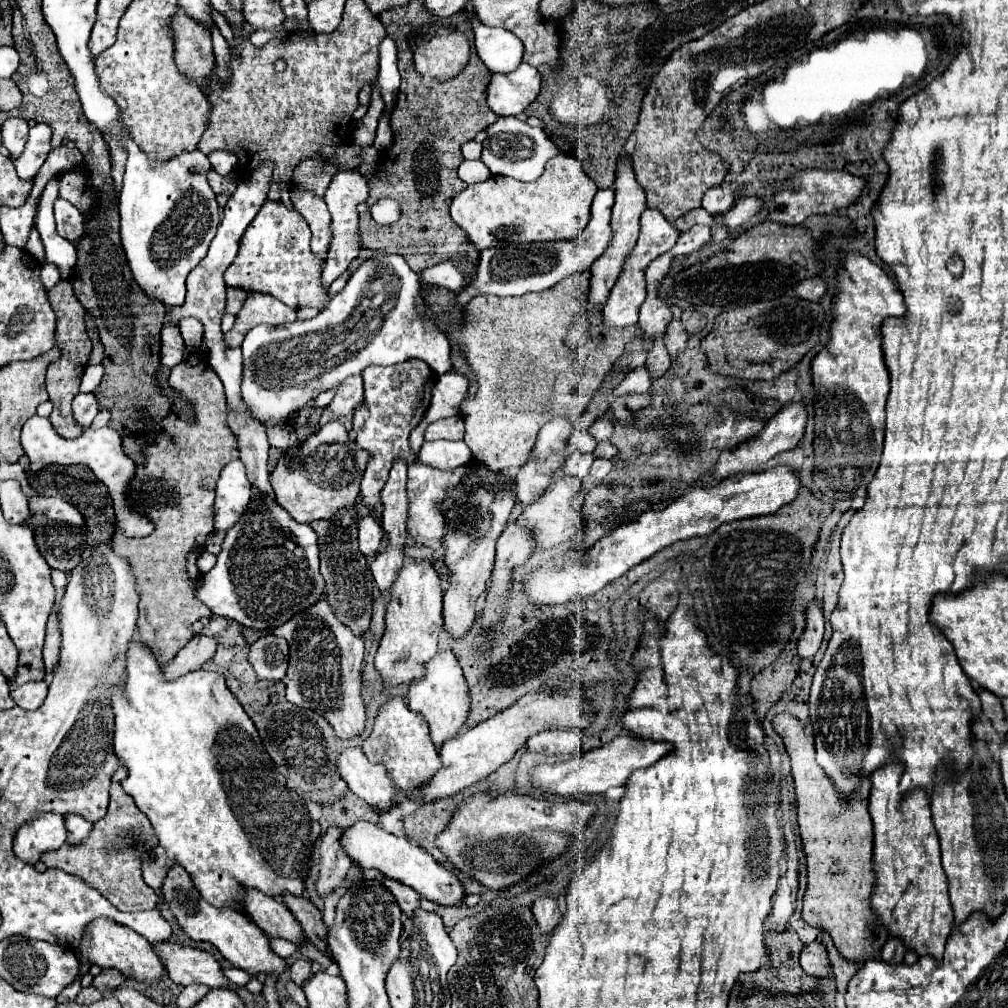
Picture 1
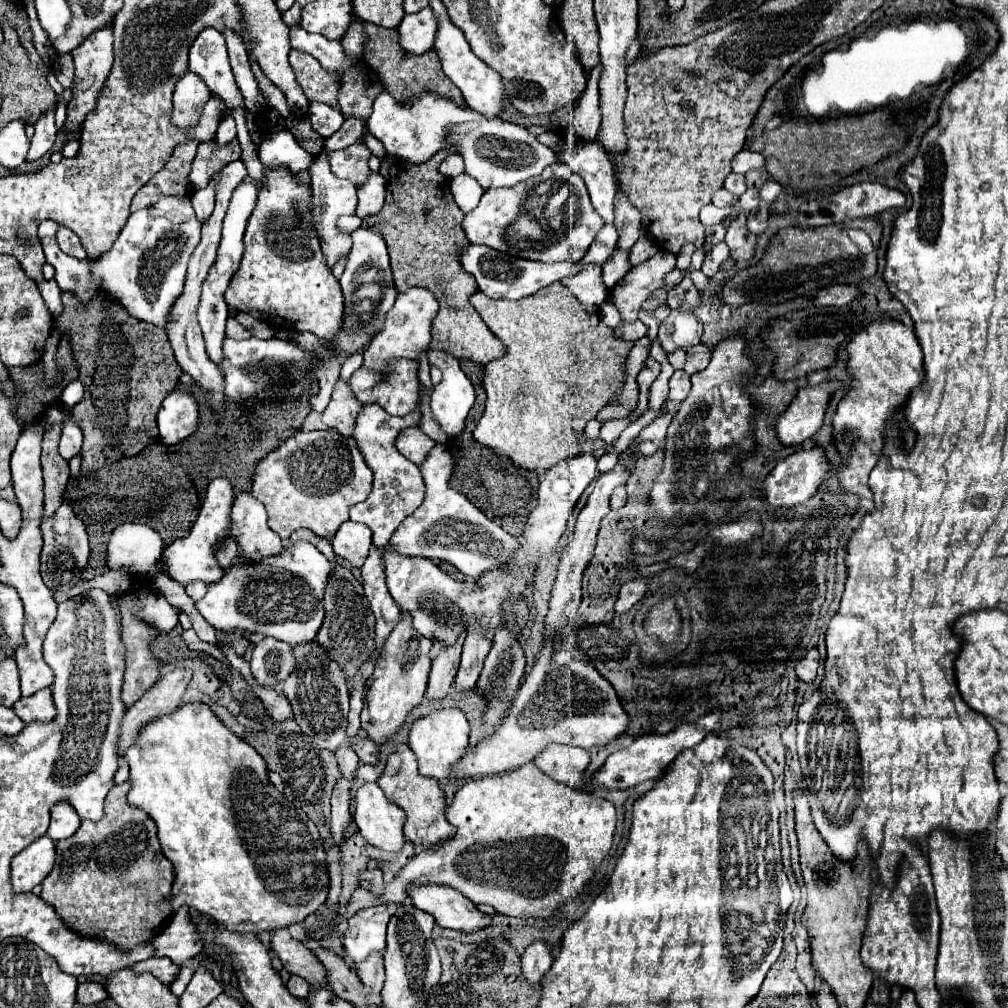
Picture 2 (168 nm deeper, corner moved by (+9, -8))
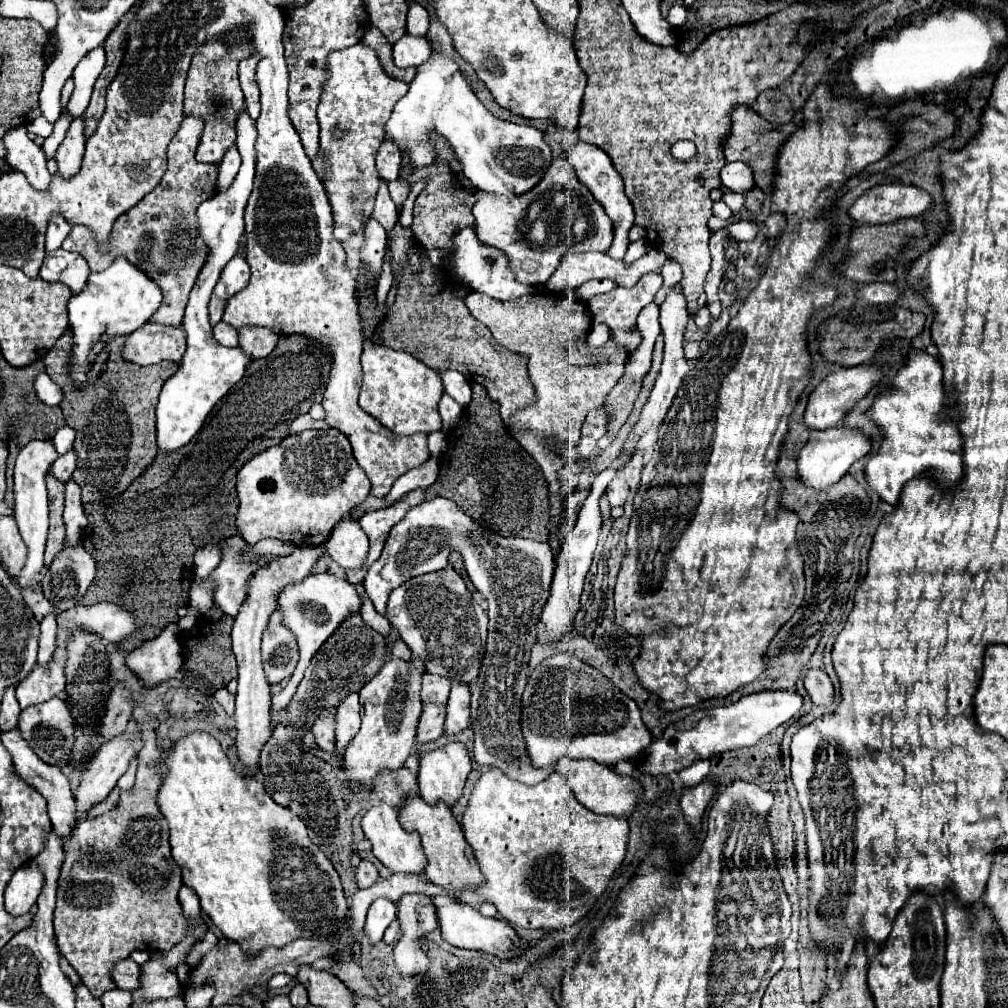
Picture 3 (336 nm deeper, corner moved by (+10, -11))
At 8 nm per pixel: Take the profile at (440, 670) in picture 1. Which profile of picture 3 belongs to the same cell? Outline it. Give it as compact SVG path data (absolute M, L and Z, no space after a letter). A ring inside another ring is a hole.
M448 742L442 748L434 748L420 754L418 788L426 802L446 802L452 806L466 784L470 774L470 754L466 744Z

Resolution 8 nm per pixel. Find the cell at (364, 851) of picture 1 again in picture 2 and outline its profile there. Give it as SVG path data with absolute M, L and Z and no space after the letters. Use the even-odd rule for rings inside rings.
M427 885L409 891L413 905L435 917L435 923L447 929L473 933L491 925L491 917L481 913L459 891L443 885Z

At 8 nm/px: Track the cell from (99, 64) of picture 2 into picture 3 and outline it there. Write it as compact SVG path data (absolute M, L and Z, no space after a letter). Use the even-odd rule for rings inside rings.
M78 116L72 120L66 138L62 140L62 144L56 150L54 160L58 162L58 172L62 176L72 176L80 170L82 158L84 158L84 144L86 144L86 136L84 136L84 118Z

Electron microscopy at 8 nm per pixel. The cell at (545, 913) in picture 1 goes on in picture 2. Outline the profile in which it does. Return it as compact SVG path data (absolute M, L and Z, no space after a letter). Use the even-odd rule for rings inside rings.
M535 941L521 957L521 969L531 987L541 987L541 979L551 969L553 957L543 941Z

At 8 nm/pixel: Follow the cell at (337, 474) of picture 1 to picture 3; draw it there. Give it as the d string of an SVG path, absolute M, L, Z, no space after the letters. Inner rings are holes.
M326 428L290 434L278 446L250 458L250 462L238 472L236 490L240 498L236 526L248 544L262 538L278 538L294 542L296 546L312 546L324 542L334 524L370 494L370 480L358 466L348 438L334 428Z

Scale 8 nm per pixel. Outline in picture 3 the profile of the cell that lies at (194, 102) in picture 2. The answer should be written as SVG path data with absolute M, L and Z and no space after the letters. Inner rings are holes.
M184 116L176 136L168 146L168 170L160 184L142 198L132 210L122 214L110 234L110 252L102 254L94 242L92 232L86 226L72 226L62 248L68 252L78 252L86 258L90 270L104 270L116 256L126 256L132 264L142 268L164 292L160 308L152 314L150 322L162 322L170 326L180 326L184 318L184 308L194 280L206 260L206 250L198 238L196 208L200 202L214 196L218 166L200 164L194 160L196 146L200 142L200 130L204 128L202 118Z

